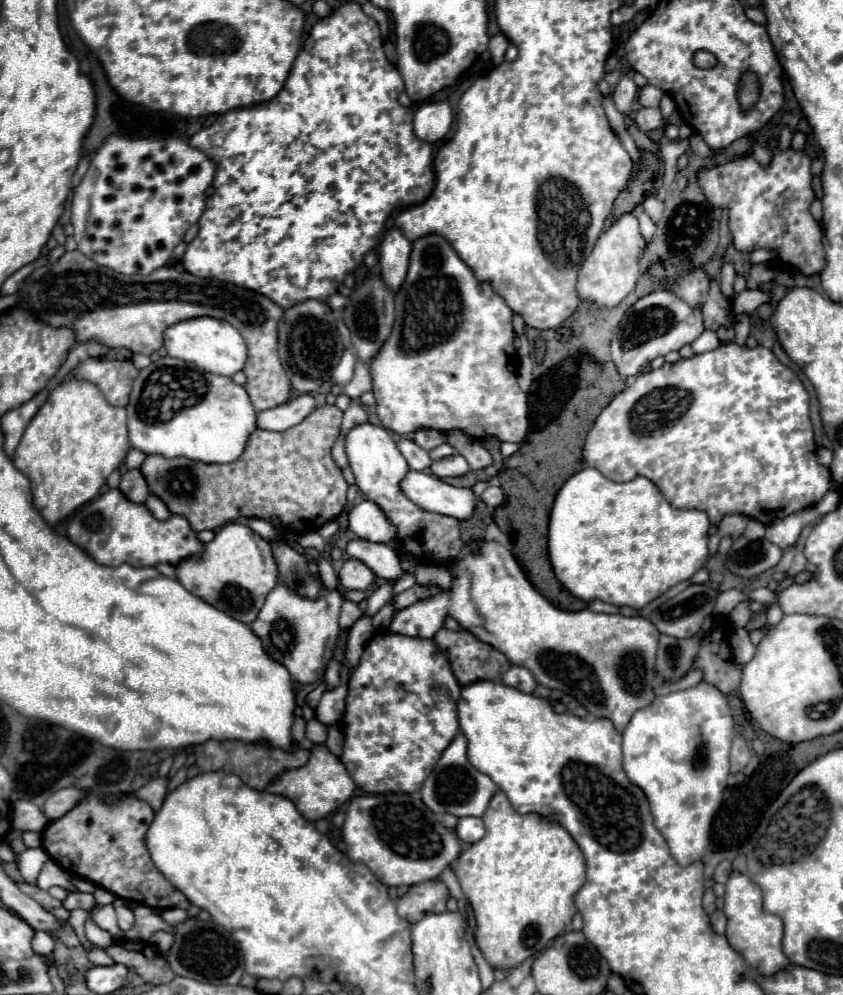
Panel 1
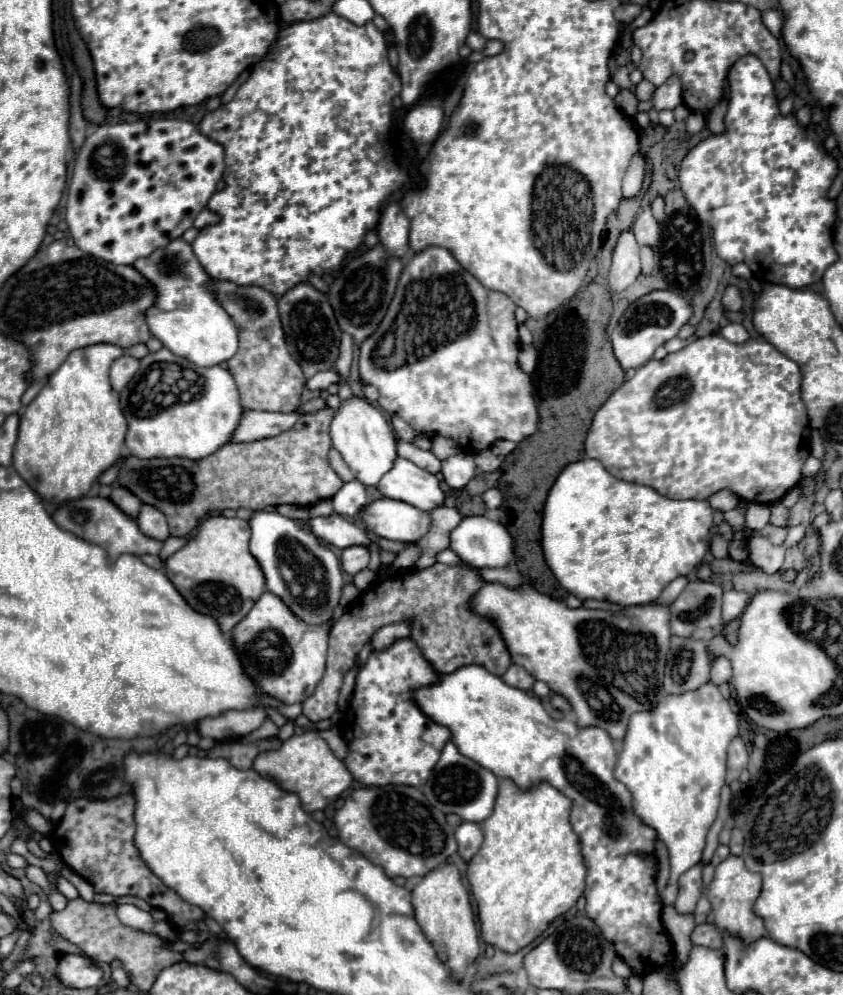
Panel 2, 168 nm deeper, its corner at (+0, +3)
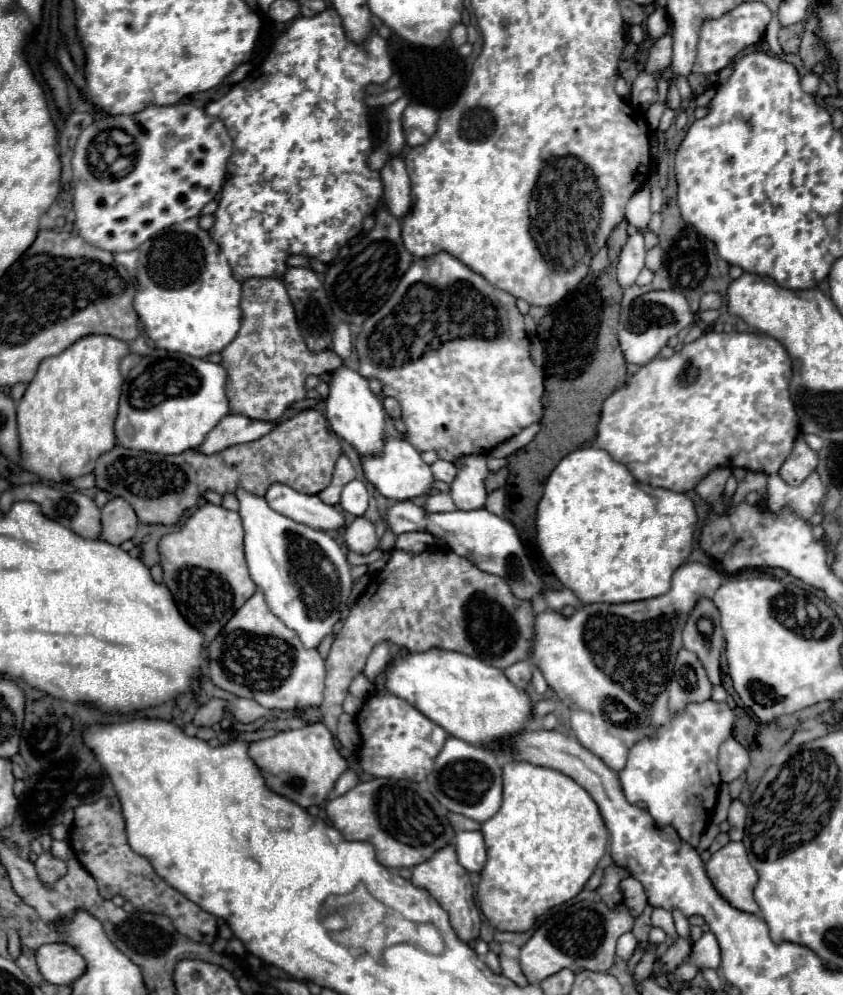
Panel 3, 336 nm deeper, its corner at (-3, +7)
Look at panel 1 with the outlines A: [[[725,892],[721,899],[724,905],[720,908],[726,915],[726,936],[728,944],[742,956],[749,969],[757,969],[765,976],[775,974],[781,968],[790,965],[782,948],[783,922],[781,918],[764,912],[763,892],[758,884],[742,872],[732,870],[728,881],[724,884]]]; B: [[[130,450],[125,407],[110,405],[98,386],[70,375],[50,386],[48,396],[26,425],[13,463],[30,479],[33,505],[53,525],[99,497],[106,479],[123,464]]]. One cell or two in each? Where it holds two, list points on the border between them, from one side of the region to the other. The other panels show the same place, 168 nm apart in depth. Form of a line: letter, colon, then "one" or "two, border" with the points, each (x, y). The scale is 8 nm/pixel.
A: one
B: one

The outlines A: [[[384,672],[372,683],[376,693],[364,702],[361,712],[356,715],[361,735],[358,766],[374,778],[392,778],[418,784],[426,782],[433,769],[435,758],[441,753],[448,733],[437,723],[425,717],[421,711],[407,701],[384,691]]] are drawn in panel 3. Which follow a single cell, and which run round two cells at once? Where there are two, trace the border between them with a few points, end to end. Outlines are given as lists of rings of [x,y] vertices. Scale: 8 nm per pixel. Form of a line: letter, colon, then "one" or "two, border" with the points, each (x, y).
A: one

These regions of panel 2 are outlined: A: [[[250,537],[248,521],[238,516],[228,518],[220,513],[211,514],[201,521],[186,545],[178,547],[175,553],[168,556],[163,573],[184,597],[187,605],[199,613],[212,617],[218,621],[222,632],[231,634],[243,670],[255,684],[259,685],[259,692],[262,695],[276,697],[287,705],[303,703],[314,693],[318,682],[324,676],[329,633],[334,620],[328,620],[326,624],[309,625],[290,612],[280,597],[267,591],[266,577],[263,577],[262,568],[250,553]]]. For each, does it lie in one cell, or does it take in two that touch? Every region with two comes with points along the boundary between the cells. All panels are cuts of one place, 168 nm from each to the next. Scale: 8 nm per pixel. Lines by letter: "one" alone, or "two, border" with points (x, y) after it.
A: two, border (266, 589), (249, 611), (230, 632)

